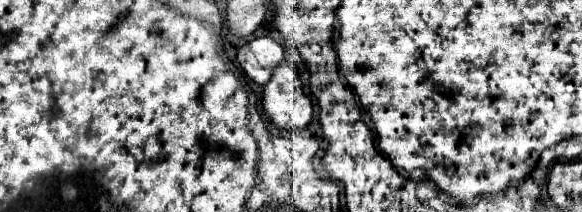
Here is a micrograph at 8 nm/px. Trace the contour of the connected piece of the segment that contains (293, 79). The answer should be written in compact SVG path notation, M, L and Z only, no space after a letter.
M284 62L280 64L270 82L264 86L264 112L278 128L306 128L312 122L314 106L312 100L304 94L302 82L296 70Z

